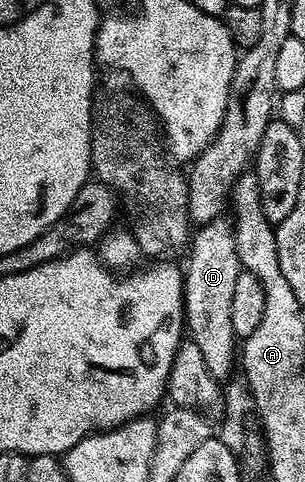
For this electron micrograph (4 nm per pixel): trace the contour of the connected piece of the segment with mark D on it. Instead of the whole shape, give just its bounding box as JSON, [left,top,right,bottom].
[182,215,244,382]

